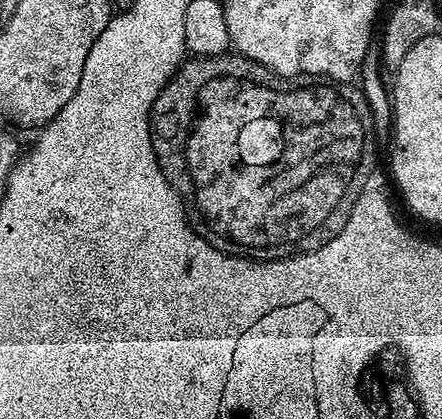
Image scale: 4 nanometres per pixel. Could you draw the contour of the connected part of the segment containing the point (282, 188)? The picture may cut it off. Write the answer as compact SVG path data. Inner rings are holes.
M234 52L218 54L215 58L192 57L184 61L179 67L179 73L174 78L167 79L163 90L151 106L151 143L155 159L160 172L167 178L167 183L179 195L188 215L190 225L195 233L202 236L205 241L218 250L233 254L240 258L252 260L274 260L289 258L292 254L302 254L309 250L316 250L323 246L349 220L353 212L353 204L363 193L363 174L367 173L367 166L371 164L371 154L283 154L283 94L299 94L307 86L307 81L302 82L277 82L275 78L268 77L263 70L259 70L243 55Z

